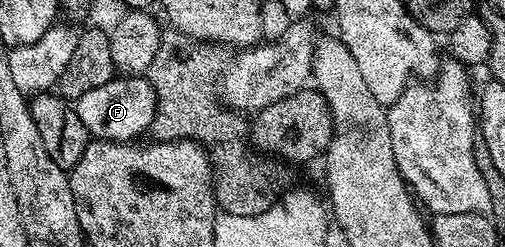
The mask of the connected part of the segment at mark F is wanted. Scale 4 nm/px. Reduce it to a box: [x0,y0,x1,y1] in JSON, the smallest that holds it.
[73,75,158,143]

